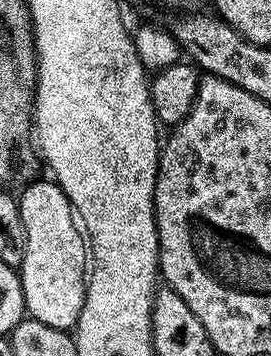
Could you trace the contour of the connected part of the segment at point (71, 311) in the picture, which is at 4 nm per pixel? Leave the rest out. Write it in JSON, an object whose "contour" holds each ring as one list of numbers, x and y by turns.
{"contour":[[35,179,21,189,22,196,17,197,20,214,23,218,26,249,20,267,25,311,29,319,45,322,47,326,73,329,80,318,80,310,86,301,88,283,88,244,84,239,83,229,76,219,76,213,64,190,53,179]]}

